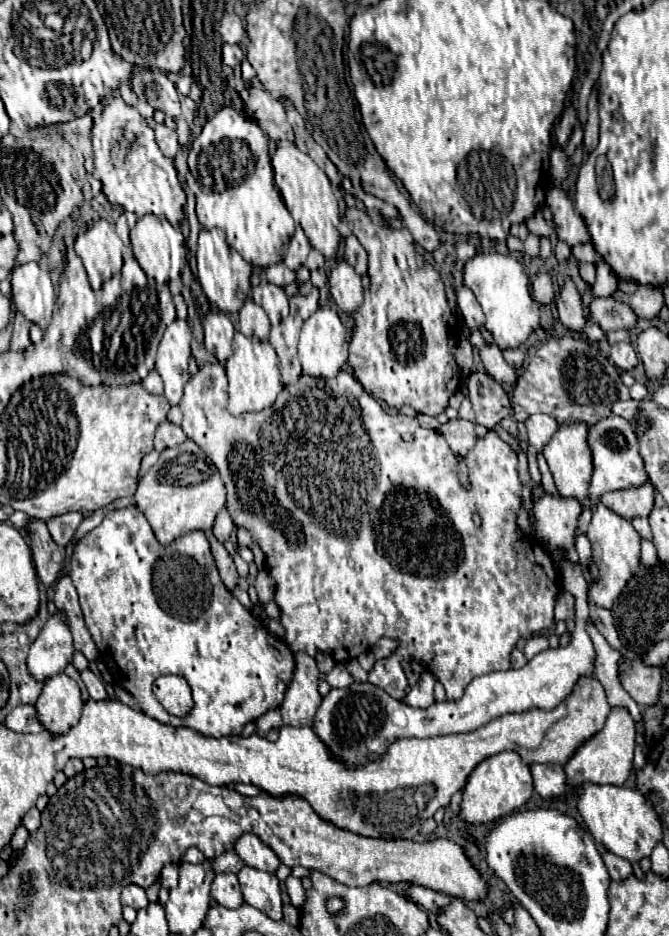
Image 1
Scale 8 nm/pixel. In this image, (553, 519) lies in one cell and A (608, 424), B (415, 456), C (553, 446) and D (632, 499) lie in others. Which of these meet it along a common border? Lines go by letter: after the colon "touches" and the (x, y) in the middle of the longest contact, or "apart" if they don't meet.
A: touches (576, 520)
B: touches (541, 544)
C: touches (569, 497)
D: apart

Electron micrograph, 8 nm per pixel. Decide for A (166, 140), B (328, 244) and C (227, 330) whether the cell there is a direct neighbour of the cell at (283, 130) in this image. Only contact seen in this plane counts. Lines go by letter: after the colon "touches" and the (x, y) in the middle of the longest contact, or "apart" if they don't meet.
A: apart
B: touches (283, 139)
C: apart

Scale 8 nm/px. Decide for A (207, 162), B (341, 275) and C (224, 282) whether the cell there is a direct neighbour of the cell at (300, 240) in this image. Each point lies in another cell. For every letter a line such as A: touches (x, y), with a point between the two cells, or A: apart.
A: touches (288, 242)
B: apart
C: apart

